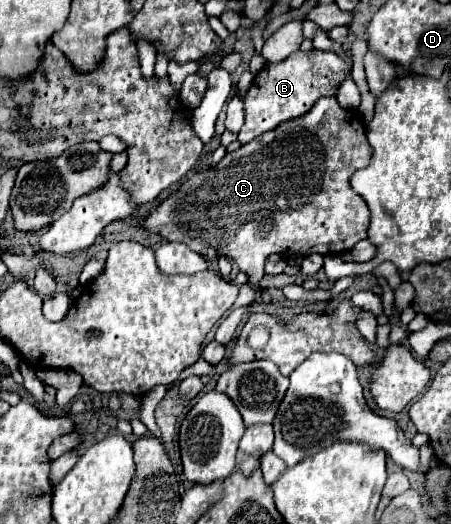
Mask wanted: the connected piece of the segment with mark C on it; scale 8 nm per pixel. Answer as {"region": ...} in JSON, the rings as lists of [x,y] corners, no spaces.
{"region":[[[320,98],[304,116],[262,134],[260,144],[256,138],[228,152],[216,166],[190,174],[174,194],[146,214],[142,228],[160,234],[168,242],[182,242],[198,254],[228,256],[238,270],[248,272],[250,284],[258,286],[264,276],[264,262],[270,254],[284,258],[344,254],[368,236],[370,210],[364,198],[352,190],[350,178],[356,170],[366,168],[370,158],[372,146],[366,138],[362,118],[340,108],[336,98]]]}

